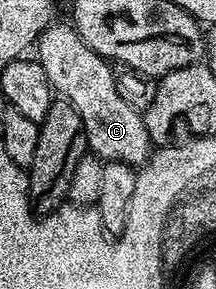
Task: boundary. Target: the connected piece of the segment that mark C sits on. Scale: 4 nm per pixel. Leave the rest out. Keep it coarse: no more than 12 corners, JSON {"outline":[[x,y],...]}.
{"outline":[[71,23],[34,45],[53,93],[78,110],[91,155],[143,165],[143,115]]}

